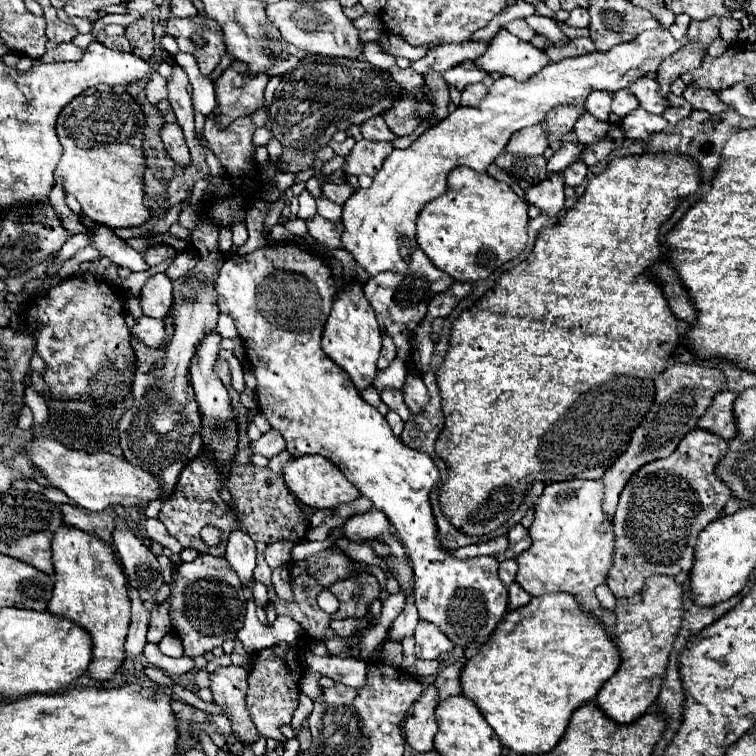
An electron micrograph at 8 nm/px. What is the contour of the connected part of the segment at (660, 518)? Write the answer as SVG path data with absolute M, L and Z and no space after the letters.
M695 428L671 456L641 466L625 484L613 518L615 560L607 576L607 586L617 598L639 594L649 576L677 576L691 570L699 532L721 516L727 500L733 496L717 476L717 466L725 454L727 440Z

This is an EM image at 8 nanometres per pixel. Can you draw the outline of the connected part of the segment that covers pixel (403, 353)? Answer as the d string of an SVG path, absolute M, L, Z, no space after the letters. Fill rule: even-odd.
M415 250L407 272L395 274L395 272L381 272L379 276L373 276L367 280L367 284L363 286L365 290L365 298L369 300L369 304L373 306L375 314L377 314L377 322L383 334L391 336L397 344L397 356L405 362L411 364L411 346L409 346L409 338L413 336L415 328L421 324L421 320L427 314L427 306L431 302L431 298L439 292L449 290L453 284L453 278L447 276L447 272L435 268L431 264L431 260L421 252Z

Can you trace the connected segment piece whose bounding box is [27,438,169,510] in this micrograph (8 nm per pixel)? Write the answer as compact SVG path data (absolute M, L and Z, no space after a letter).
M37 438L27 444L31 452L31 462L37 468L43 468L49 484L61 492L65 492L71 500L81 504L87 510L105 510L105 508L145 508L153 500L167 500L169 494L163 492L163 480L141 466L133 466L123 456L113 456L109 452L77 452L67 450L63 444Z

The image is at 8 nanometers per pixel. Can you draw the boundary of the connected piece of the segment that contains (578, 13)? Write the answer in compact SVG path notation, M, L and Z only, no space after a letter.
M575 8L575 10L571 10L569 14L569 18L565 20L565 24L567 26L583 28L589 26L589 14L587 10L583 10L583 8Z

